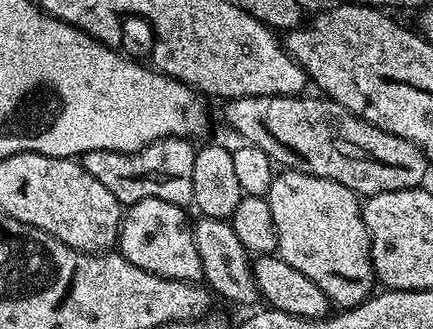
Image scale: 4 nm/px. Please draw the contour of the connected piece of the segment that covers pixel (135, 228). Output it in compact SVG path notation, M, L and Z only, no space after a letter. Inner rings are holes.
M142 199L127 206L120 223L119 252L134 267L165 277L171 281L196 283L203 278L202 259L198 259L198 247L194 247L192 225L181 206L166 203L166 199Z

